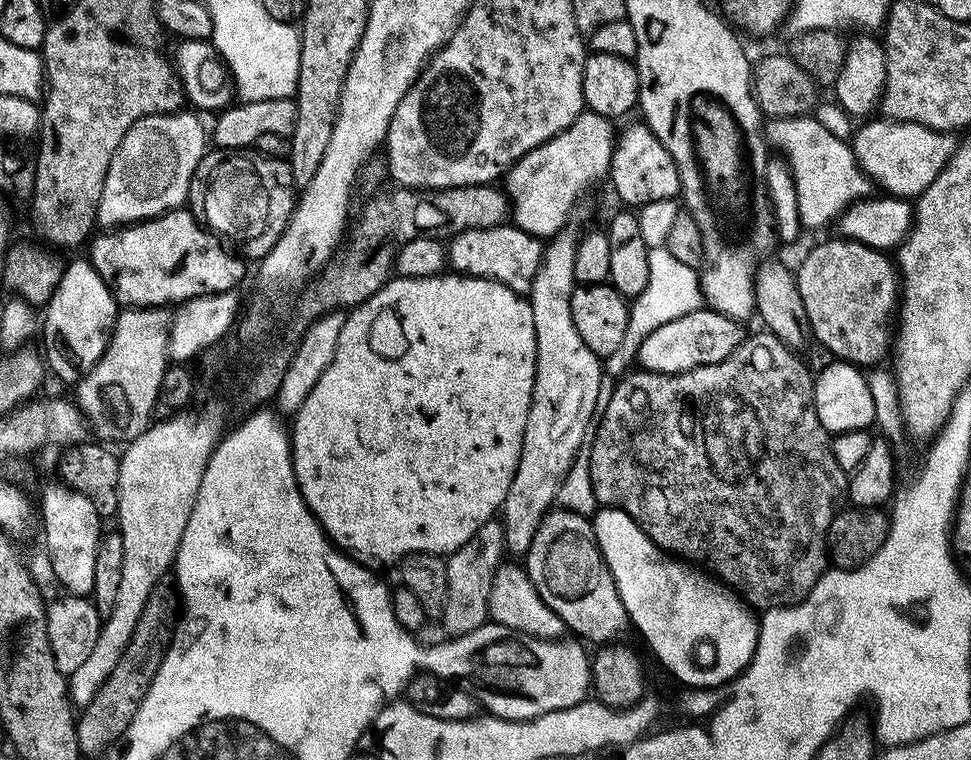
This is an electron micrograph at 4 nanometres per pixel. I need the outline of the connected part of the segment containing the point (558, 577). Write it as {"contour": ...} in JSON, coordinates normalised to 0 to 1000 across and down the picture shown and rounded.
{"contour":[[[563,672],[546,713],[542,738],[550,776],[554,776],[558,792],[579,813],[586,833],[607,849],[621,850],[637,843],[642,838],[639,836],[648,830],[647,804],[634,775],[634,762],[624,745],[607,680],[587,672]]]}

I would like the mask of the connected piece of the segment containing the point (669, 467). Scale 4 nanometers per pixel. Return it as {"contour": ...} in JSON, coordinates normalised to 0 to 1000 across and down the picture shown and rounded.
{"contour":[[[783,434],[780,442],[771,441],[758,457],[757,463],[738,479],[719,482],[705,489],[654,487],[644,500],[635,503],[608,574],[608,634],[611,636],[615,664],[639,668],[649,676],[679,721],[693,733],[724,745],[732,757],[757,776],[767,795],[779,803],[812,800],[824,793],[832,786],[849,754],[854,751],[853,693],[862,674],[866,672],[865,657],[870,657],[873,645],[874,622],[863,613],[863,603],[859,603],[857,591],[857,574],[848,563],[839,537],[838,489],[828,480],[824,468],[827,467],[823,462],[809,457],[794,437]]]}

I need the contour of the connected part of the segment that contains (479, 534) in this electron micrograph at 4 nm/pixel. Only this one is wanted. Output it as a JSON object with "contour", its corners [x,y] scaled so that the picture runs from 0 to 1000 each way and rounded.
{"contour":[[[508,682],[502,684],[474,722],[460,733],[462,776],[455,822],[457,821],[462,838],[479,837],[504,820],[505,771],[509,771],[509,755],[515,747],[520,732],[518,687],[515,682]]]}

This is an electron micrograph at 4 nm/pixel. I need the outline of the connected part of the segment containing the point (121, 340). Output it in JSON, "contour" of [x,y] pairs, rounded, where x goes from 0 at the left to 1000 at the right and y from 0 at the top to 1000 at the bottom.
{"contour":[[[129,404],[119,412],[119,428],[115,430],[115,443],[103,474],[77,507],[76,525],[91,553],[94,567],[99,568],[104,580],[128,579],[134,582],[142,576],[158,557],[163,518],[171,487],[175,482],[173,467],[173,433],[175,416],[168,404],[134,405]]]}

